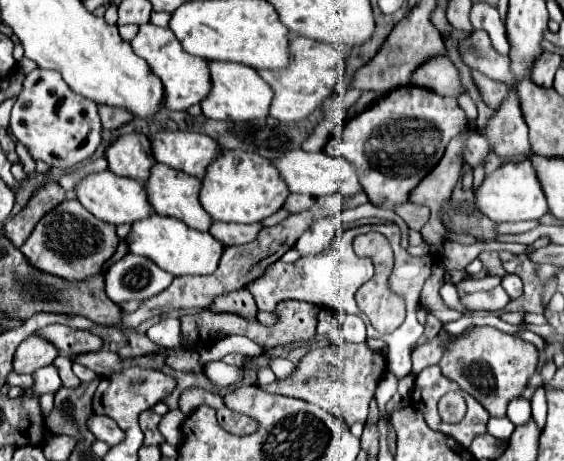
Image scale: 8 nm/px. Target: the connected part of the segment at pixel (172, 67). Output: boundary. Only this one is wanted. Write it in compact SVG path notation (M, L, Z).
M151 23L141 25L139 33L131 41L131 47L133 47L135 55L139 55L141 59L145 59L147 65L151 67L151 71L161 79L163 91L165 91L165 99L163 99L163 107L165 109L185 111L191 105L201 103L207 97L207 91L209 91L207 61L185 53L183 47L177 43L175 35L169 29L155 27Z

